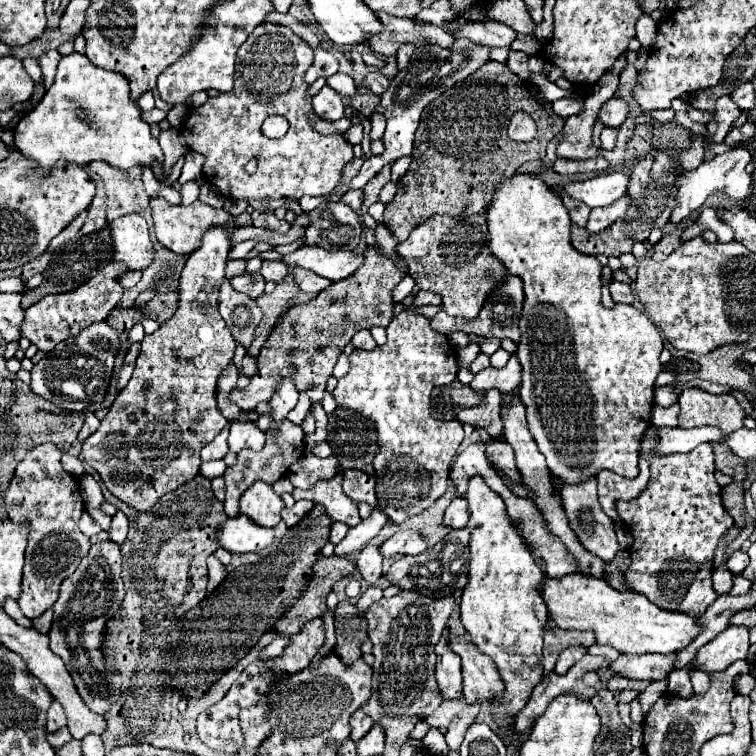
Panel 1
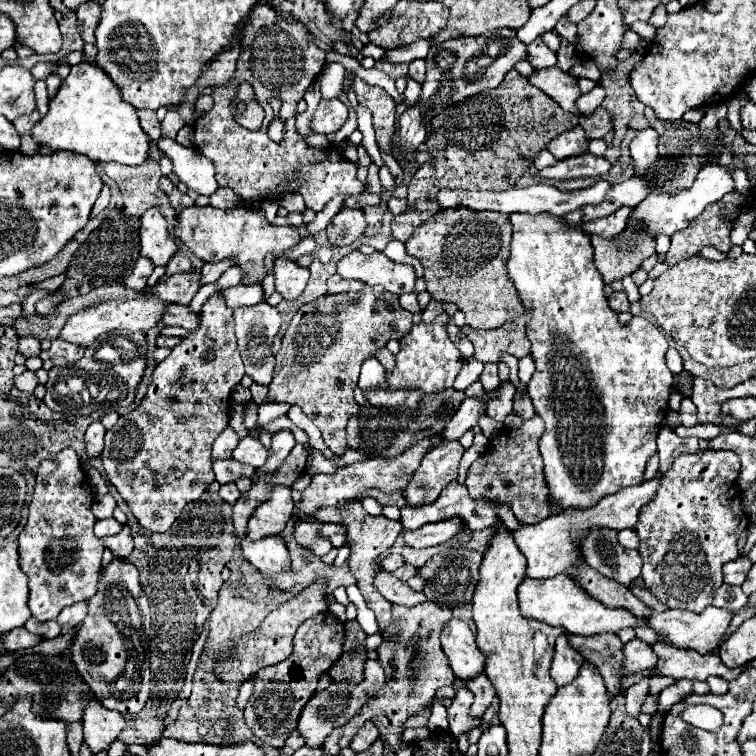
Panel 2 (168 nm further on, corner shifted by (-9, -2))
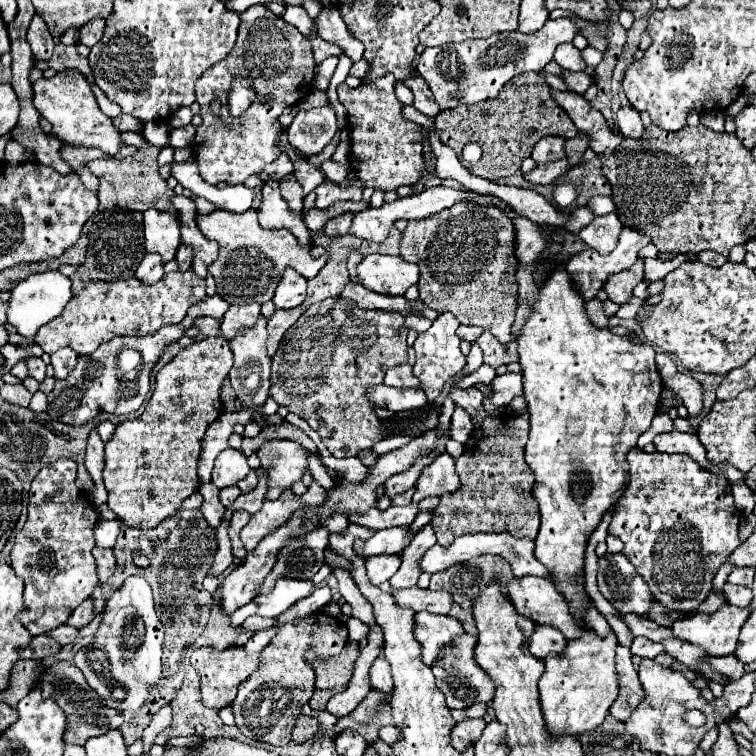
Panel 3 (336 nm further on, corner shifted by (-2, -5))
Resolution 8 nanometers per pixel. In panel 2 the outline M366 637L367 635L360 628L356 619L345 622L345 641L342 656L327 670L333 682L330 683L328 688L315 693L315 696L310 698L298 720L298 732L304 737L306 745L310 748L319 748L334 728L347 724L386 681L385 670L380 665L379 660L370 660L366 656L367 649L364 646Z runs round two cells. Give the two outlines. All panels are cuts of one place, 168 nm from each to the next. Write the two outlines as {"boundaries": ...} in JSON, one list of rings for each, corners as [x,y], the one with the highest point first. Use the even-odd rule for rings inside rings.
{"boundaries":[[[[358,621],[345,622],[344,649],[340,659],[327,670],[333,682],[355,685],[363,679],[364,664],[368,659],[367,649],[364,646],[367,635],[360,628]]],[[[367,659],[364,664],[363,674],[363,679],[358,684],[347,685],[347,683],[332,682],[328,688],[322,692],[315,693],[315,696],[310,698],[310,701],[307,702],[302,713],[300,713],[297,724],[298,732],[304,737],[307,746],[319,748],[320,745],[323,745],[332,730],[347,724],[386,681],[385,670],[378,659]]]]}

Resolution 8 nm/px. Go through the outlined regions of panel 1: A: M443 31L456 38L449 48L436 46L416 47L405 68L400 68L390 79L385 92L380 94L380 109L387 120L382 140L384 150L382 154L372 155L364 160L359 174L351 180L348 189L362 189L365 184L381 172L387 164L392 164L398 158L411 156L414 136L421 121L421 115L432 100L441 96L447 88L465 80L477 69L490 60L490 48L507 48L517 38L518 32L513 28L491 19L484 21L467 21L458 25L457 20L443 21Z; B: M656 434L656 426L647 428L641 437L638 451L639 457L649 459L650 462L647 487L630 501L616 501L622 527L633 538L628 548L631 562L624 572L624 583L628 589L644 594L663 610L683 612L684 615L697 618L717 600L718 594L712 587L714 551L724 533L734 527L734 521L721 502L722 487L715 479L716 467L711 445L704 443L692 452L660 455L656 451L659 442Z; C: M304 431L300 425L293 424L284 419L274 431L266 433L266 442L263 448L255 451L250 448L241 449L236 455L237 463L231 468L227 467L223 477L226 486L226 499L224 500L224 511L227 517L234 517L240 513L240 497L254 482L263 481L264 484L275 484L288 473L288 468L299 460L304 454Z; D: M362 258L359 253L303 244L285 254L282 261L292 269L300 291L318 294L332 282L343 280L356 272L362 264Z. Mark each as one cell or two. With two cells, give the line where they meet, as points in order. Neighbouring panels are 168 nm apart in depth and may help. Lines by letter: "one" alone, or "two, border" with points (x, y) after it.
A: two, border (456, 38), (467, 38), (474, 43), (490, 47)
B: one
C: one
D: two, border (291, 268), (294, 265), (299, 265), (332, 281)

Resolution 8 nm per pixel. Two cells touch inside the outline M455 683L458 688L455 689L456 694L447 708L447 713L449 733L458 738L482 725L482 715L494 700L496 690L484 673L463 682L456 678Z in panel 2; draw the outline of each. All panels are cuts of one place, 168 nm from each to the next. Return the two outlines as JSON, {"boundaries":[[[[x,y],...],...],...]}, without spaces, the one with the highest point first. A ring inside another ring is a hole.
{"boundaries":[[[[480,673],[462,682],[464,689],[470,690],[475,698],[471,707],[471,713],[474,716],[482,717],[488,707],[490,707],[492,700],[496,696],[495,686],[486,677],[486,674]]],[[[455,679],[455,683],[458,684],[458,688],[455,689],[455,696],[453,701],[447,708],[449,718],[449,733],[453,737],[458,738],[463,734],[467,734],[470,730],[482,725],[482,717],[472,715],[471,707],[474,703],[472,692],[468,689],[464,689],[461,679]]]]}

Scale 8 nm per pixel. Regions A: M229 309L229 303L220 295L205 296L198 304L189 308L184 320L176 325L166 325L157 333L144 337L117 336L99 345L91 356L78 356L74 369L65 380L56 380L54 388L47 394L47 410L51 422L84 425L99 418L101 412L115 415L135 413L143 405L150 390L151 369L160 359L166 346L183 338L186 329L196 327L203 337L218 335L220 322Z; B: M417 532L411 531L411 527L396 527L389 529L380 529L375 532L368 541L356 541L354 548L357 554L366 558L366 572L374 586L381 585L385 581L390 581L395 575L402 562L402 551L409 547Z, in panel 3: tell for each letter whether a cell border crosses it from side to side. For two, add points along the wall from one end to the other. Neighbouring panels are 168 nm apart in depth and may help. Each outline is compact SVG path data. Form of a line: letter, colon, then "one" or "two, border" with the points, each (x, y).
A: two, border (220, 321), (212, 316), (204, 315), (197, 317), (192, 322), (192, 325)
B: two, border (401, 554), (396, 552), (385, 553), (383, 555), (371, 555), (366, 558)

